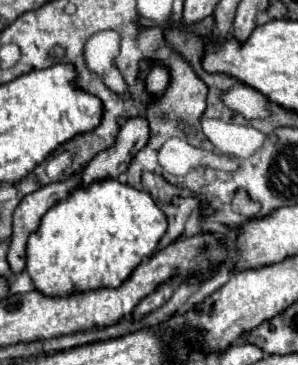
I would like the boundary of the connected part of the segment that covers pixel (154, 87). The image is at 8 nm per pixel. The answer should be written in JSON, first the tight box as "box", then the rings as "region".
{"box":[146,62,170,96],"region":[[[156,62],[156,66],[152,66],[152,70],[148,72],[146,76],[146,90],[152,94],[152,96],[162,96],[166,92],[170,84],[170,72],[166,66],[162,66],[160,62]]]}

